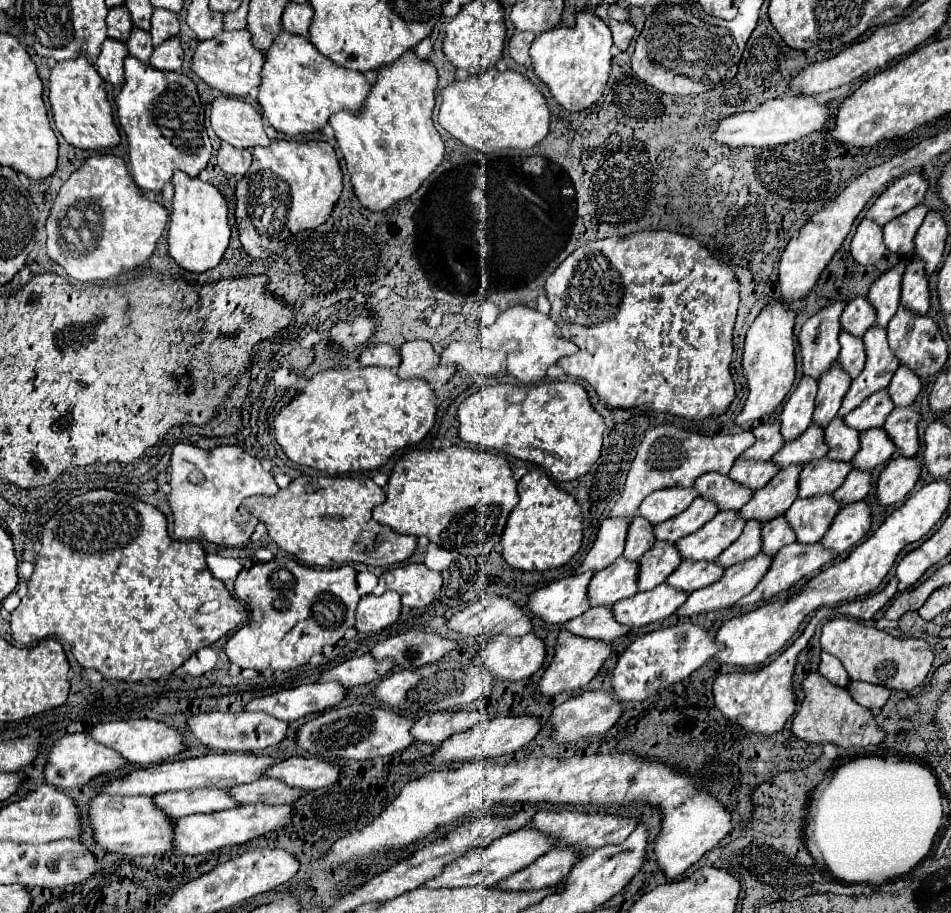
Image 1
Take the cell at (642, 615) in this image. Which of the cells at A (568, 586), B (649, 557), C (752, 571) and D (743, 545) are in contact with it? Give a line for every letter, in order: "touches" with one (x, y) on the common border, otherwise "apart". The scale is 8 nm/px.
A: apart
B: touches (650, 588)
C: touches (681, 604)
D: apart

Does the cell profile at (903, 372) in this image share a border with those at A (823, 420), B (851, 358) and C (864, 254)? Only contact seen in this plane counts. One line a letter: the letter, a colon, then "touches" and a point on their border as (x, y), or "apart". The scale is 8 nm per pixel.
A: apart
B: apart
C: apart

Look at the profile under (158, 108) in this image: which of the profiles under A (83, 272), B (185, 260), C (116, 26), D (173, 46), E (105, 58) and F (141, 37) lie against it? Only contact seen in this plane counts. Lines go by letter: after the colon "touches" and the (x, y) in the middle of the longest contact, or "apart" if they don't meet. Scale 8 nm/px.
A: touches (137, 184)
B: touches (183, 172)
C: apart
D: touches (160, 69)
E: touches (123, 70)
F: touches (138, 58)

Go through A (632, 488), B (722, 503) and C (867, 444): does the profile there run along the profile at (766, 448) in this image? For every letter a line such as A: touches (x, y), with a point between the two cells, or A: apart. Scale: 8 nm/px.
A: touches (753, 441)
B: apart
C: apart

